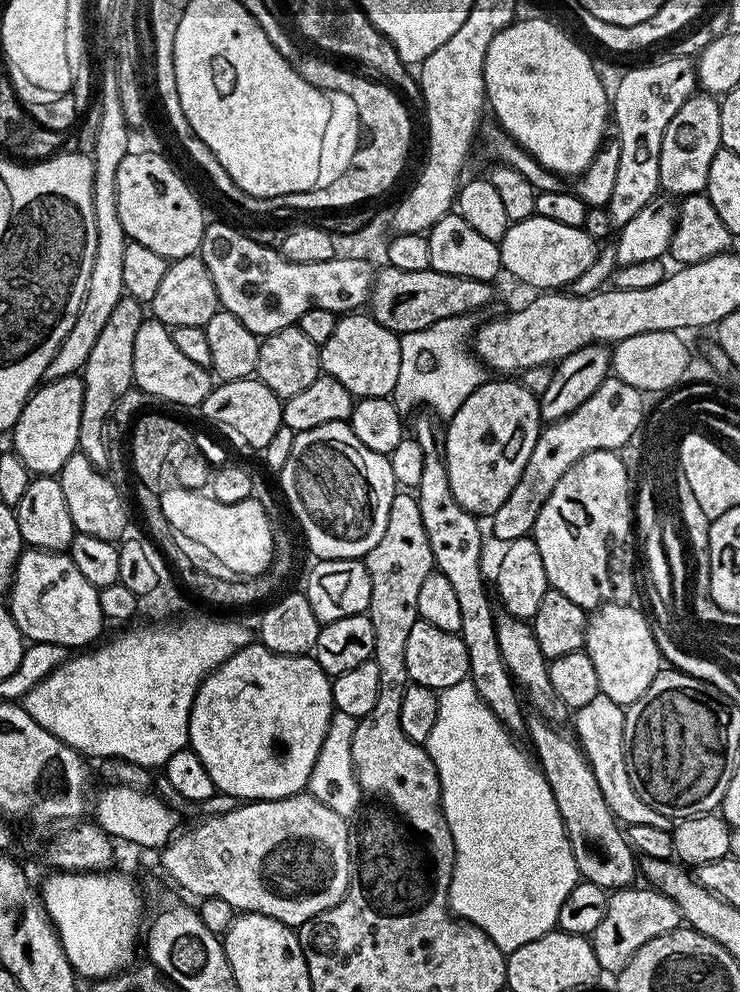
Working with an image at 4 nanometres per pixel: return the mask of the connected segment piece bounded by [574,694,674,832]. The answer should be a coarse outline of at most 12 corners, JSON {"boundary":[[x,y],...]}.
{"boundary":[[595,696],[575,709],[575,739],[621,825],[671,832],[673,817],[638,798],[625,709]]}

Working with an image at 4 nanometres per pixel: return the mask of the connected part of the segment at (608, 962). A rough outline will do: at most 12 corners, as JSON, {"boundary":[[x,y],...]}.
{"boundary":[[651,886],[617,888],[592,932],[601,973],[621,972],[658,934],[681,927]]}

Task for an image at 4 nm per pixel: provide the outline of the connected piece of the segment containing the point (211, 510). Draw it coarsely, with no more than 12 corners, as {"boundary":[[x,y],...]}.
{"boundary":[[179,486],[160,492],[177,537],[236,578],[276,555],[256,498],[220,502]]}

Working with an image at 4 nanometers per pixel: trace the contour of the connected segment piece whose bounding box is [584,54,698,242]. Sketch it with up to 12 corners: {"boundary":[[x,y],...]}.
{"boundary":[[697,61],[632,68],[610,96],[618,174],[584,228],[611,237],[657,199],[670,118]]}

